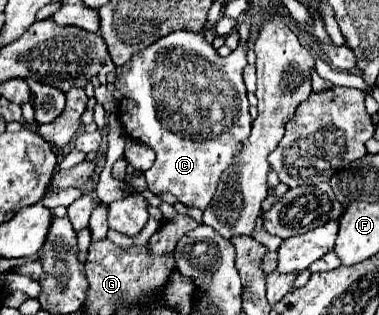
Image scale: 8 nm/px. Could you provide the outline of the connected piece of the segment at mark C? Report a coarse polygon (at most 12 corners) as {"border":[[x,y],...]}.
{"border":[[171,32],[117,68],[153,194],[205,210],[251,132],[249,40]]}

